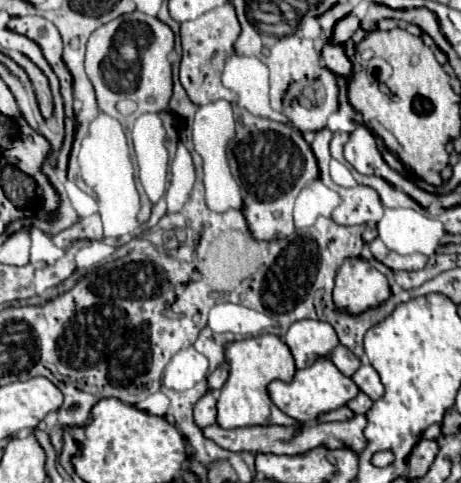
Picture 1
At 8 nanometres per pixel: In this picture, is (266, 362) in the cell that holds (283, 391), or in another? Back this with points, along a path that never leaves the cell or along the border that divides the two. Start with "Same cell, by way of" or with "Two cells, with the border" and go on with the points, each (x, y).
Two cells, with the border (293, 421), (290, 416), (284, 415), (284, 412), (281, 412), (271, 402), (271, 399), (268, 399), (267, 386), (273, 380), (291, 381), (298, 369)

